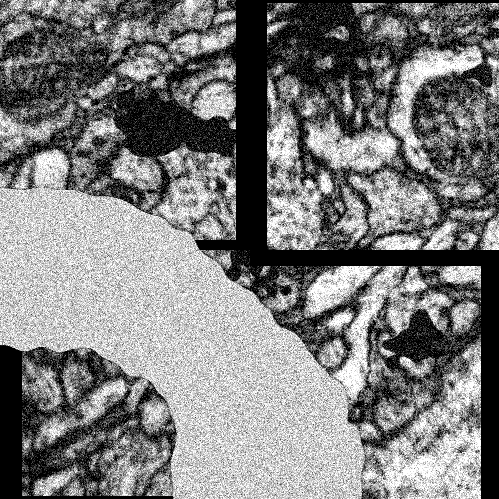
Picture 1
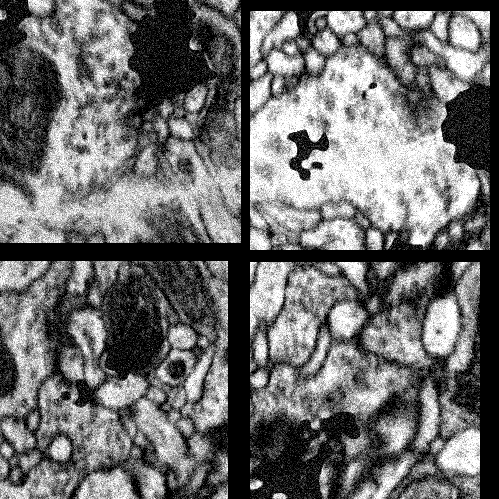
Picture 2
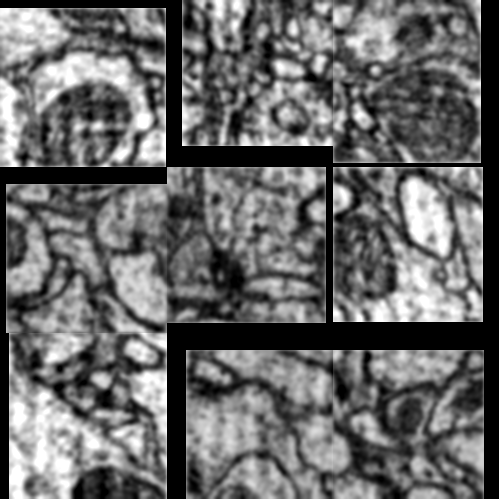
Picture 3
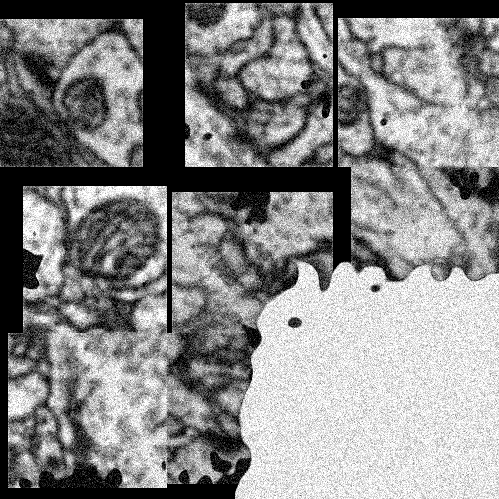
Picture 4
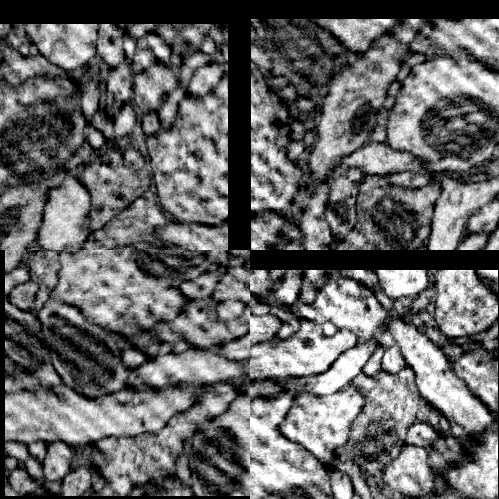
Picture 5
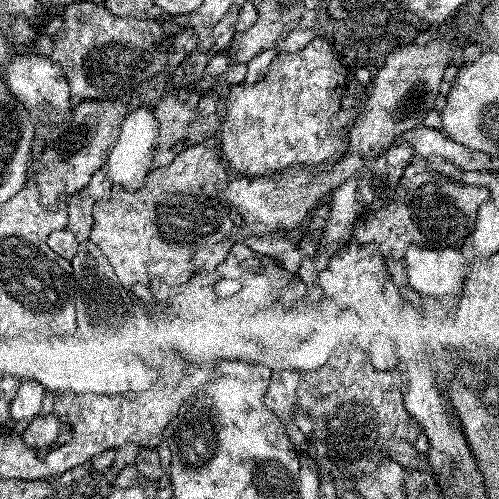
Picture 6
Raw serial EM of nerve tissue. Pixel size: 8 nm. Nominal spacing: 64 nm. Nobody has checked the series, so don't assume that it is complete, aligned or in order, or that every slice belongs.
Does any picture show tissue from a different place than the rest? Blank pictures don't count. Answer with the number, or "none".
2

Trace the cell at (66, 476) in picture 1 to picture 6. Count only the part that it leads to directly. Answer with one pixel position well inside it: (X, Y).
(26, 403)

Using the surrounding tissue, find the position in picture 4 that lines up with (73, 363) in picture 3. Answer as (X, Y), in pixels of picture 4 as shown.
(304, 135)

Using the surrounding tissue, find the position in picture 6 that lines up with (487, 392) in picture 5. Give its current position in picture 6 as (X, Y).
(470, 421)

